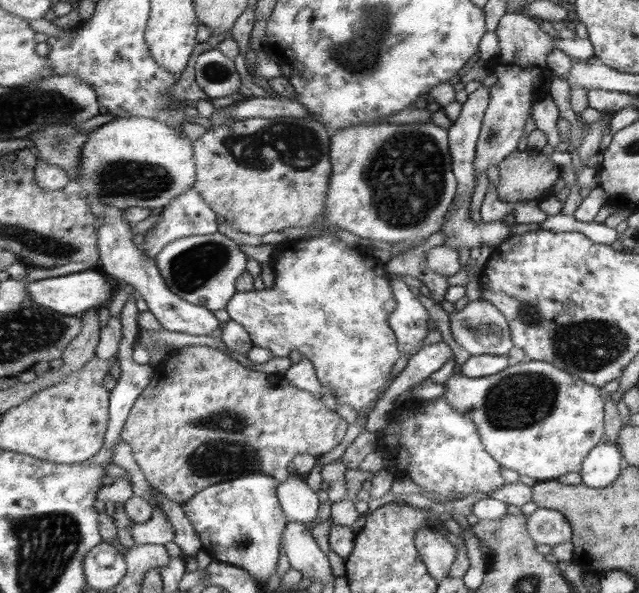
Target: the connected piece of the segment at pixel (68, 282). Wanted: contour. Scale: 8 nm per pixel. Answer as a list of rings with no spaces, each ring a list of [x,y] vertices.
[[[96,268],[85,269],[75,273],[38,279],[29,282],[26,291],[33,302],[65,316],[80,316],[86,310],[98,310],[101,306],[109,307],[113,300],[114,288],[105,281],[103,274]]]

